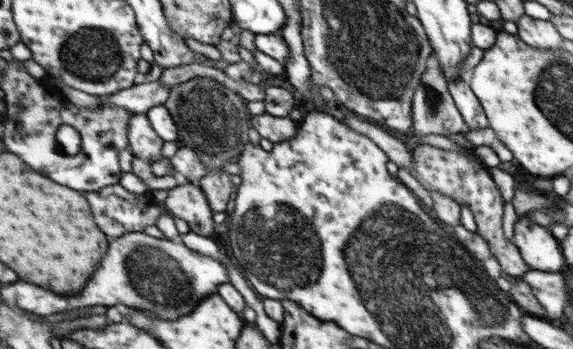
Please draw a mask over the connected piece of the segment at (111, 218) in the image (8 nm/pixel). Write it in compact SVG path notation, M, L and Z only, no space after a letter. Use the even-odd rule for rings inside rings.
M108 185L99 191L89 192L89 205L93 205L93 217L97 217L97 225L109 233L109 237L121 237L132 232L144 232L147 226L153 226L161 216L157 202L147 198L145 194L127 191L122 185Z

